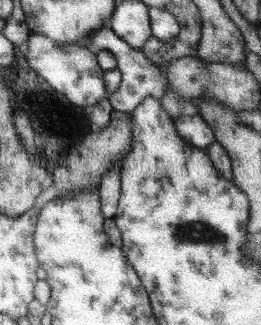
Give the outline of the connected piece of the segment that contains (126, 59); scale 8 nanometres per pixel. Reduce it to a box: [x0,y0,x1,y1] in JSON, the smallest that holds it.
[88,27,168,113]

